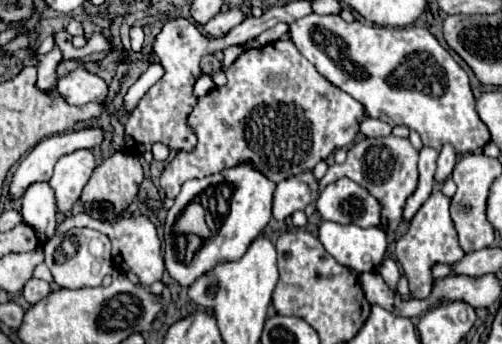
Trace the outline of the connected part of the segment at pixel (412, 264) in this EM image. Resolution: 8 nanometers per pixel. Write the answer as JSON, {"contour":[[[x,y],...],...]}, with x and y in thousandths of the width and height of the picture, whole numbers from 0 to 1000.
{"contour":[[[863,552],[855,581],[823,628],[811,680],[799,686],[799,698],[791,698],[791,721],[787,721],[791,762],[803,773],[811,808],[815,808],[819,855],[831,866],[855,860],[859,820],[863,820],[859,779],[867,767],[906,767],[910,756],[918,756],[918,744],[926,744],[926,733],[914,721],[910,674],[902,663],[898,628],[894,628],[894,587],[898,581],[890,570],[882,570],[878,552]]]}

